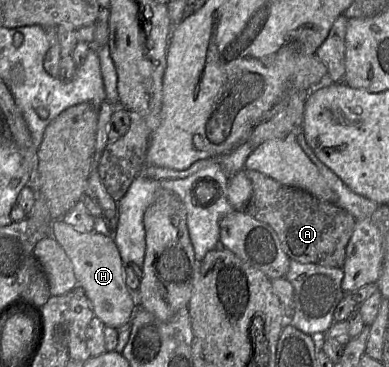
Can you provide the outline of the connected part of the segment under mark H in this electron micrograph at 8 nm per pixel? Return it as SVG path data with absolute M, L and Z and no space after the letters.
M62 219L53 221L50 235L65 250L73 264L77 285L82 287L90 300L94 315L102 322L115 329L131 322L138 307L136 296L126 286L124 263L119 254L113 235L97 232L79 232Z

